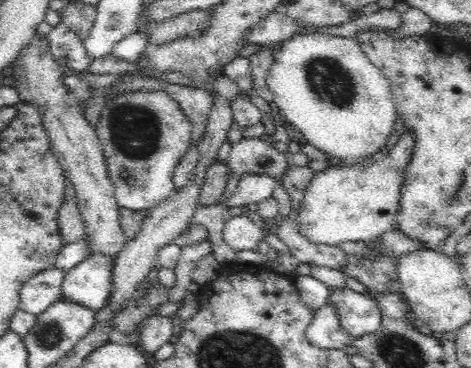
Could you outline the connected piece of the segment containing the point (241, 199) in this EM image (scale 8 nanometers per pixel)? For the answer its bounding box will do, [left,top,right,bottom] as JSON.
[226,174,277,208]

